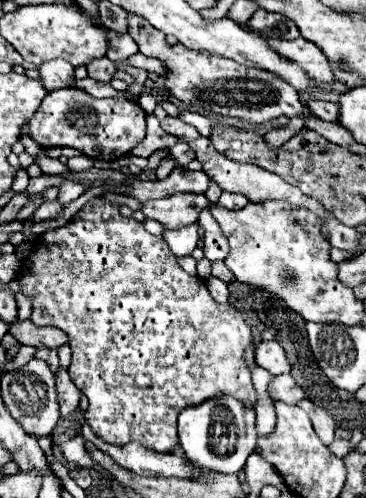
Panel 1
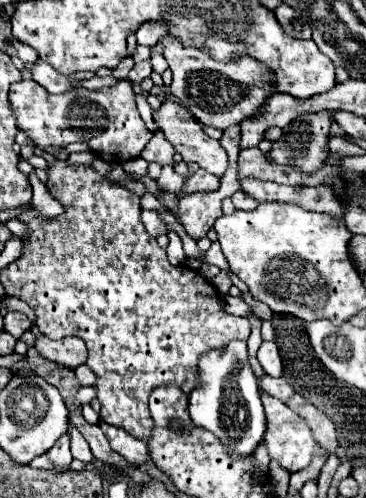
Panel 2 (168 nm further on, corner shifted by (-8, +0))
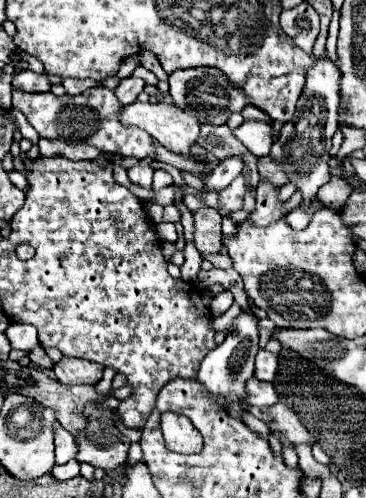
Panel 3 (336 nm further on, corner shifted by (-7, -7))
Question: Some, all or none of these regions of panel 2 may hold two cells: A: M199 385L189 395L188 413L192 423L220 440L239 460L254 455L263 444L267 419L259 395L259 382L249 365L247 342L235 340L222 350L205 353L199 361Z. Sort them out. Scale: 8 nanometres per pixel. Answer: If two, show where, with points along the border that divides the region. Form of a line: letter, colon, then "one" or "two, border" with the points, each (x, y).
A: one

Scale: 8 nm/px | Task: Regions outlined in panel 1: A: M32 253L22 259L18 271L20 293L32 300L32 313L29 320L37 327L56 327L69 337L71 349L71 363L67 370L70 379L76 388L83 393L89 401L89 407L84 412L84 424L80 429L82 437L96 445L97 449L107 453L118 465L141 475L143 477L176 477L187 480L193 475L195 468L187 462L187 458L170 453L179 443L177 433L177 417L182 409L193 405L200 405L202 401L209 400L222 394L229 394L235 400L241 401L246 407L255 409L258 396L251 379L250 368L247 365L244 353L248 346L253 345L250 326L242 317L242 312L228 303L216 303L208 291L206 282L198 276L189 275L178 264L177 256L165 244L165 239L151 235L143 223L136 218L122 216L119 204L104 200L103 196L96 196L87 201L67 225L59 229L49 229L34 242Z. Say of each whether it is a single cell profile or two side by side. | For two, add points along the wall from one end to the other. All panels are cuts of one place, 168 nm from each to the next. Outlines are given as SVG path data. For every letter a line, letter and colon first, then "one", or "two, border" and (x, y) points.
A: two, border (86, 421), (95, 434), (109, 443), (119, 445), (133, 440), (156, 451), (169, 453)

